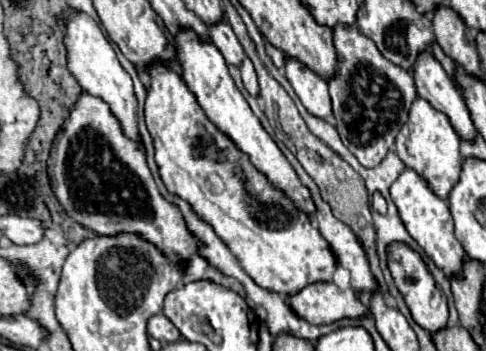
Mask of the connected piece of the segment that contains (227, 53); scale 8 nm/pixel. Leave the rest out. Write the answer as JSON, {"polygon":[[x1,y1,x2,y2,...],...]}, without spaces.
{"polygon":[[224,16,220,22,214,22,214,24,210,26,210,36,212,36,212,40,214,40,214,46,222,52,222,56,224,56,224,60,226,60,228,64,238,66,238,64,242,62,244,50,242,50,240,42,238,42,234,30,228,26,226,16]]}

